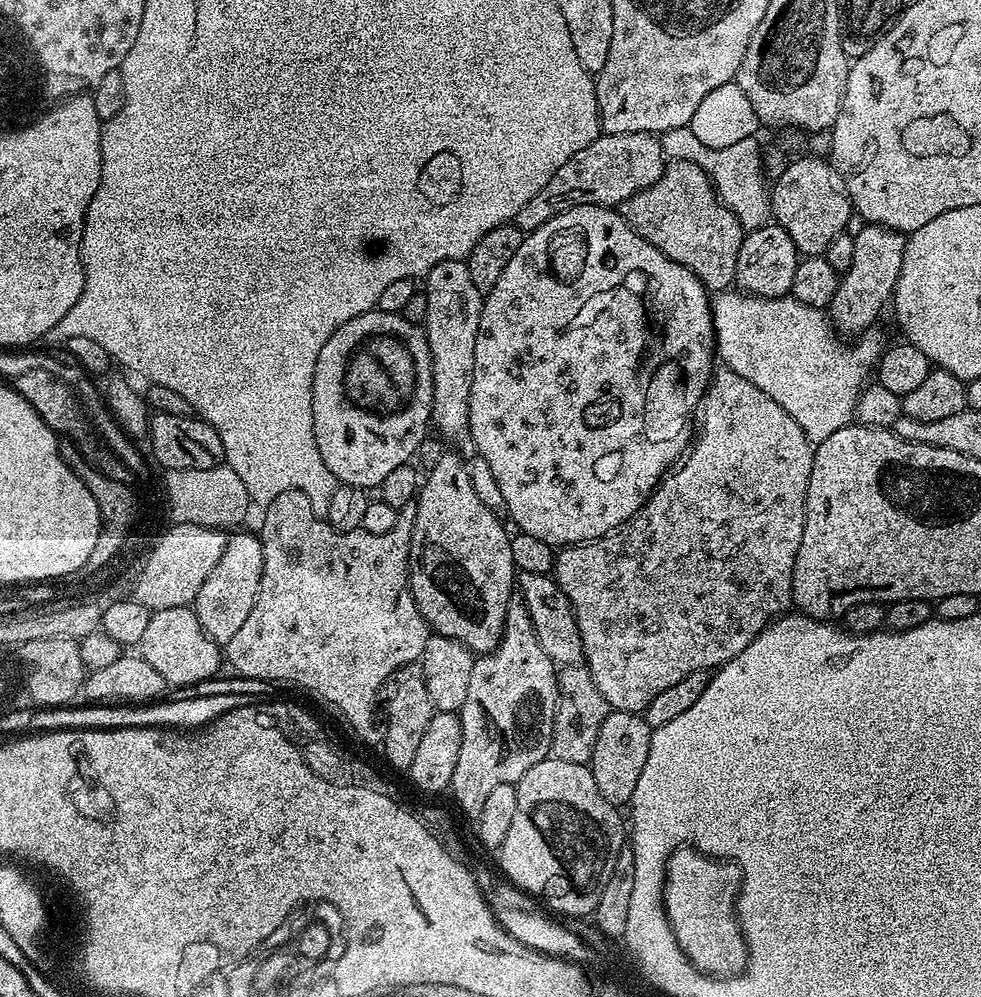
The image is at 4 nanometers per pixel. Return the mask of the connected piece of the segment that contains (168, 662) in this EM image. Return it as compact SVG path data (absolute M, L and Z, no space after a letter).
M156 610L148 623L148 629L142 634L138 645L139 655L164 676L169 686L197 684L203 680L211 680L217 675L222 664L221 645L212 643L204 634L202 622L196 620L192 610Z

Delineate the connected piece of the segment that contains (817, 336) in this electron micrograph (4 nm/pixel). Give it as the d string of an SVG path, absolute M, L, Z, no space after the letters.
M725 290L711 301L711 306L714 352L719 363L734 370L734 374L742 374L746 382L754 382L762 394L770 394L770 398L798 422L808 440L825 440L834 434L834 430L842 430L853 423L860 389L865 387L886 347L885 341L875 336L875 331L869 330L851 342L845 342L834 331L825 309L806 306L791 294L766 298L739 290Z

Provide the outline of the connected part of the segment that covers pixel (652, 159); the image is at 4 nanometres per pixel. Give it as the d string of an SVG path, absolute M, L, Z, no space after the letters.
M651 132L601 134L597 140L590 142L590 146L586 146L586 150L578 150L578 154L574 154L566 166L561 166L558 174L554 174L554 178L550 178L550 182L546 182L546 186L542 186L542 190L530 198L530 202L519 208L514 223L521 232L527 234L574 206L619 206L635 192L654 186L654 182L662 178L665 167L666 157L659 135Z

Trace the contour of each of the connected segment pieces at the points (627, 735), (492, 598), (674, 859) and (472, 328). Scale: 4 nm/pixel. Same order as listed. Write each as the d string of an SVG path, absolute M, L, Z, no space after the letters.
M609 711L602 722L602 730L598 730L598 742L594 742L594 754L590 761L594 783L598 786L602 798L606 798L606 802L617 806L632 803L634 786L638 786L642 766L646 766L646 754L650 754L650 738L653 731L643 715Z
M451 451L437 458L428 477L423 477L414 501L416 521L408 555L408 581L418 610L433 633L457 640L473 654L491 654L504 637L508 601L513 599L514 585L518 580L514 554L510 554L512 536L480 497L471 474L464 469L464 460L460 457L463 455Z
M695 847L677 848L668 857L664 871L664 913L676 935L678 946L699 972L720 978L735 976L748 967L748 947L736 919L736 894L740 890L740 870L735 864L717 860L696 851Z
M464 260L438 262L438 266L431 268L422 284L422 300L423 296L422 327L432 354L432 377L435 392L435 402L432 404L432 424L435 431L437 428L446 439L453 440L457 444L453 444L457 449L471 449L473 443L468 429L468 403L470 402L470 382L474 378L474 342L478 338L478 322L482 314L484 296L478 290L478 286L474 286L474 282L470 278L470 270Z

